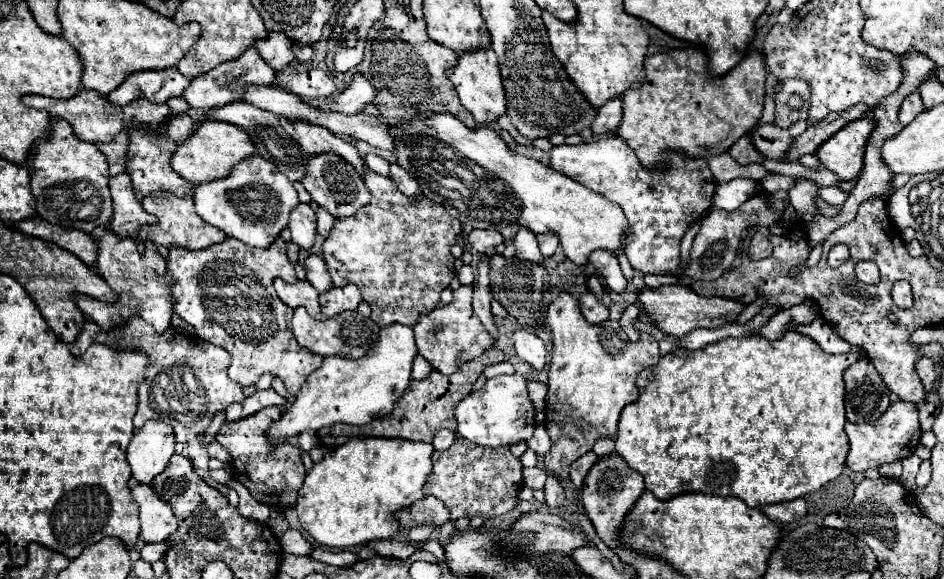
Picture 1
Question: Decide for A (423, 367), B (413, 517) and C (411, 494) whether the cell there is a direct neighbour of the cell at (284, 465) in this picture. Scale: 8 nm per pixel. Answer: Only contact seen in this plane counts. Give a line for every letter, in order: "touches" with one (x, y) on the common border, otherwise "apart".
A: apart
B: apart
C: touches (299, 488)

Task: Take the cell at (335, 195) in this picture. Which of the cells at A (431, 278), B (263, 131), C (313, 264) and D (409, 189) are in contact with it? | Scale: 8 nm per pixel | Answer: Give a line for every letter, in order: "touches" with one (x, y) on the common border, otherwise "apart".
A: touches (361, 207)
B: touches (306, 169)
C: apart
D: apart

